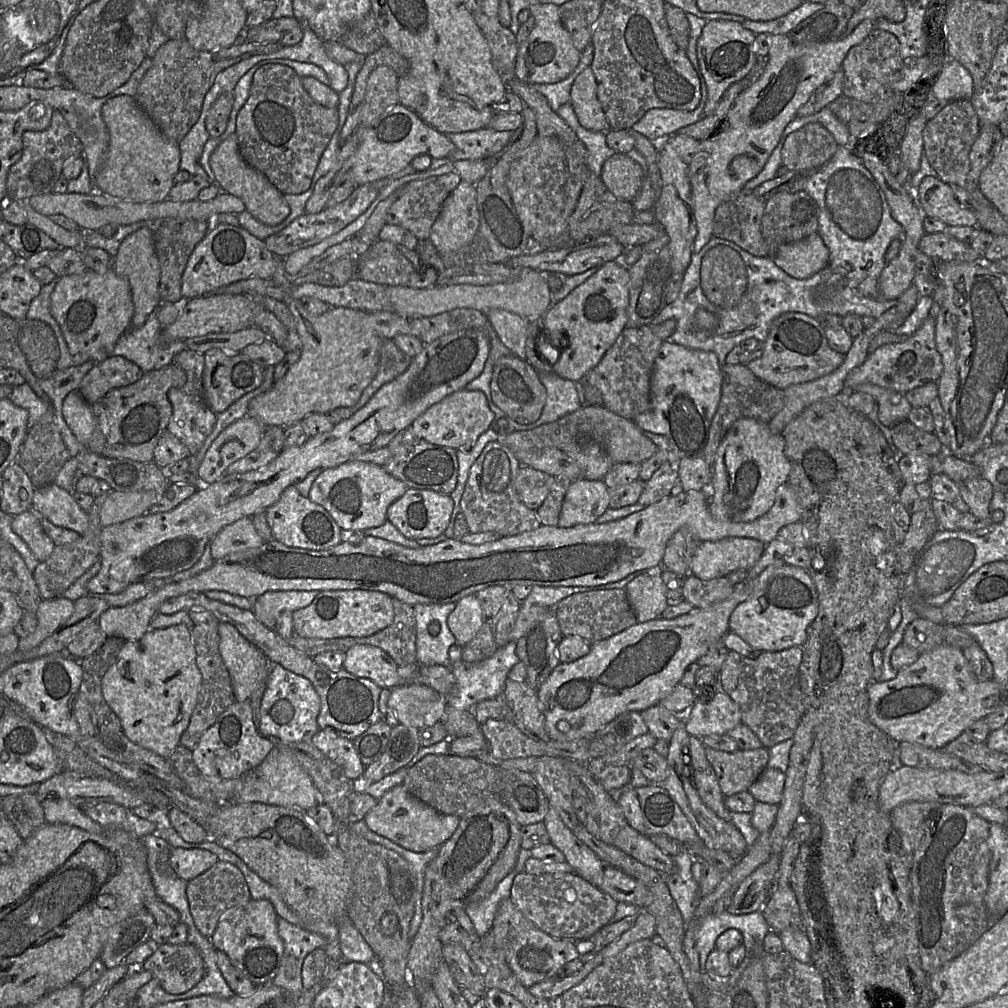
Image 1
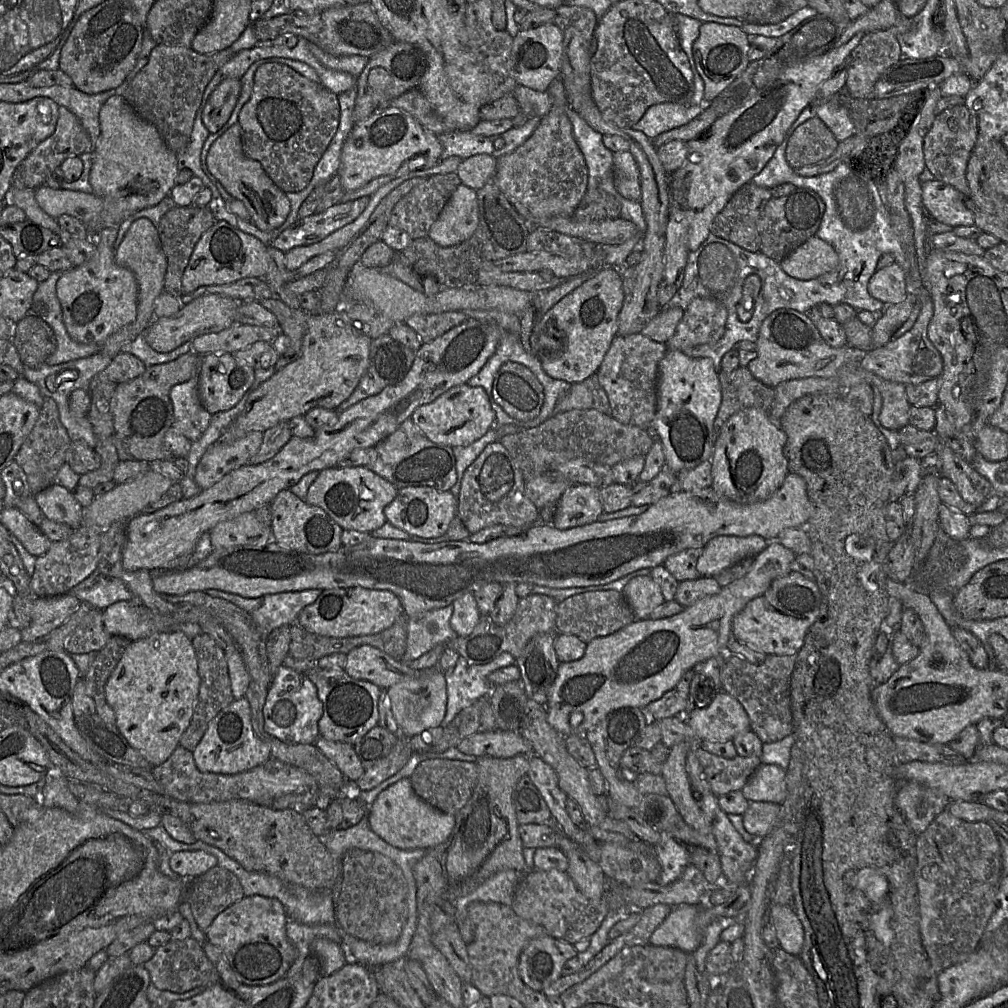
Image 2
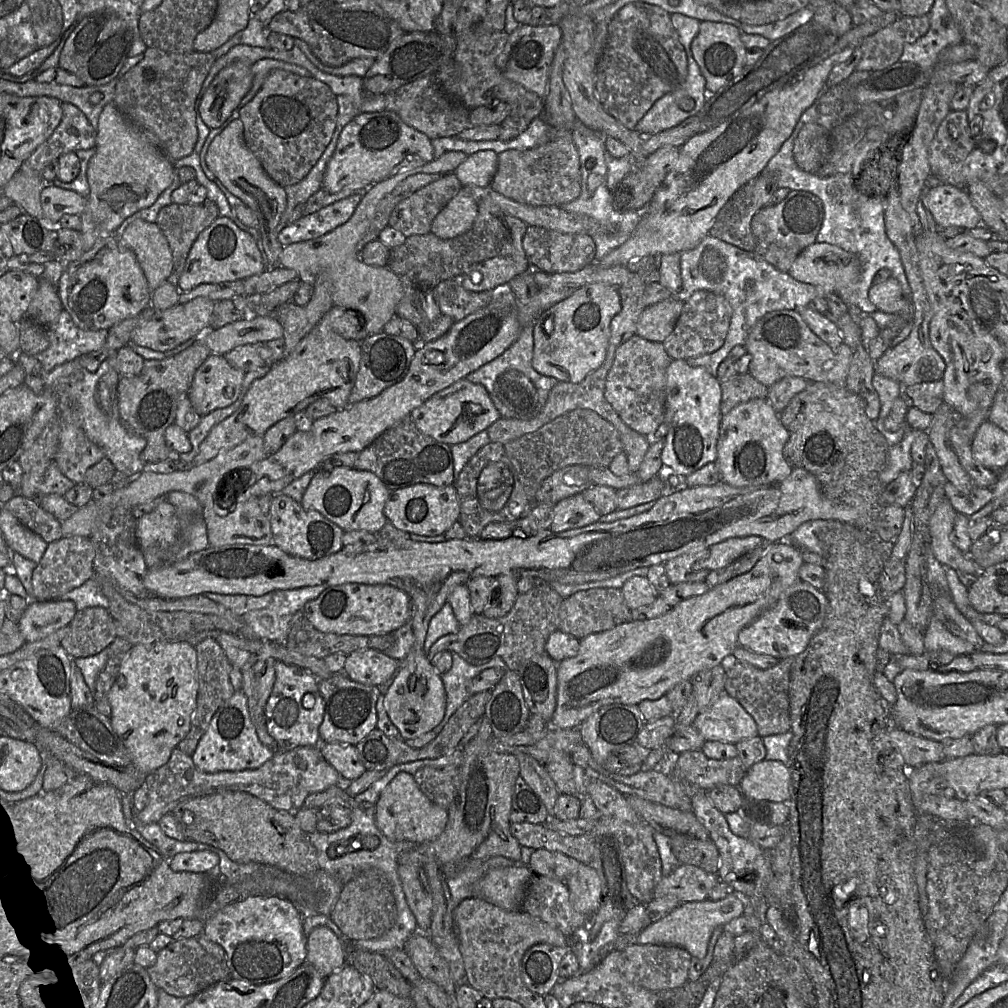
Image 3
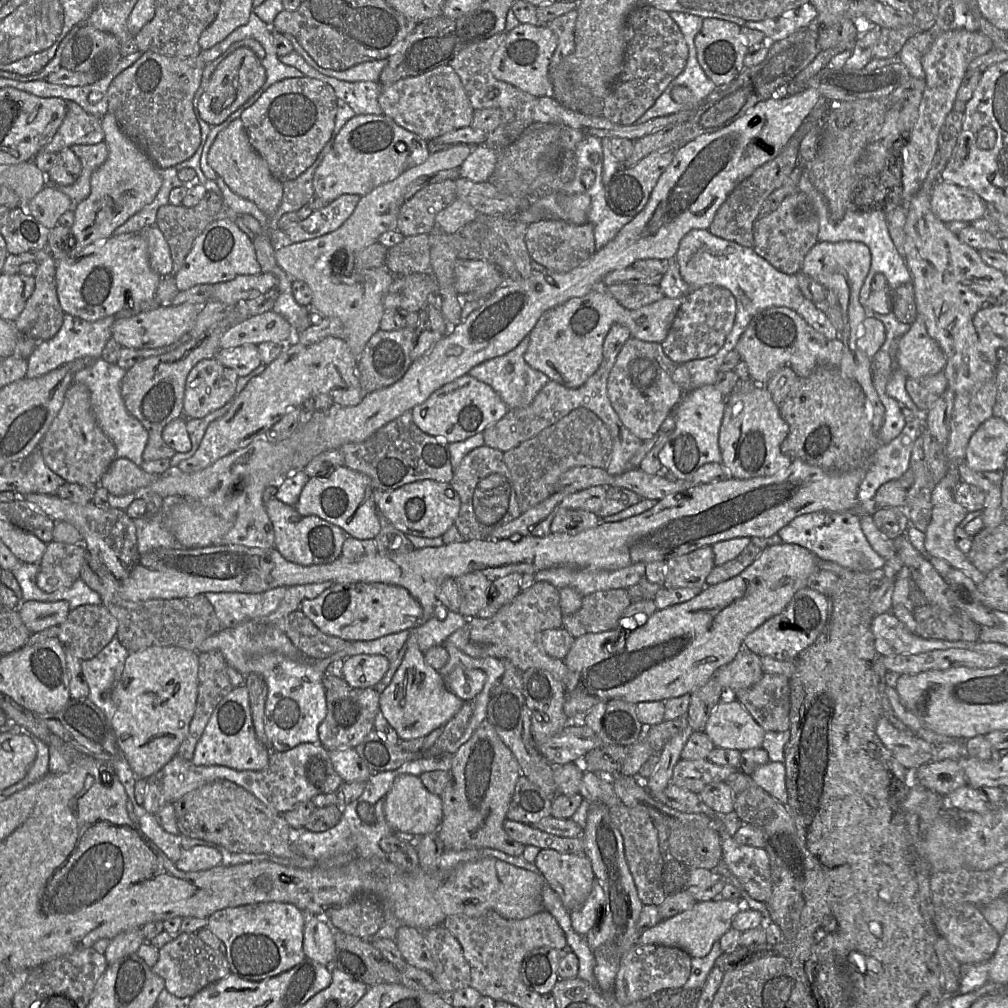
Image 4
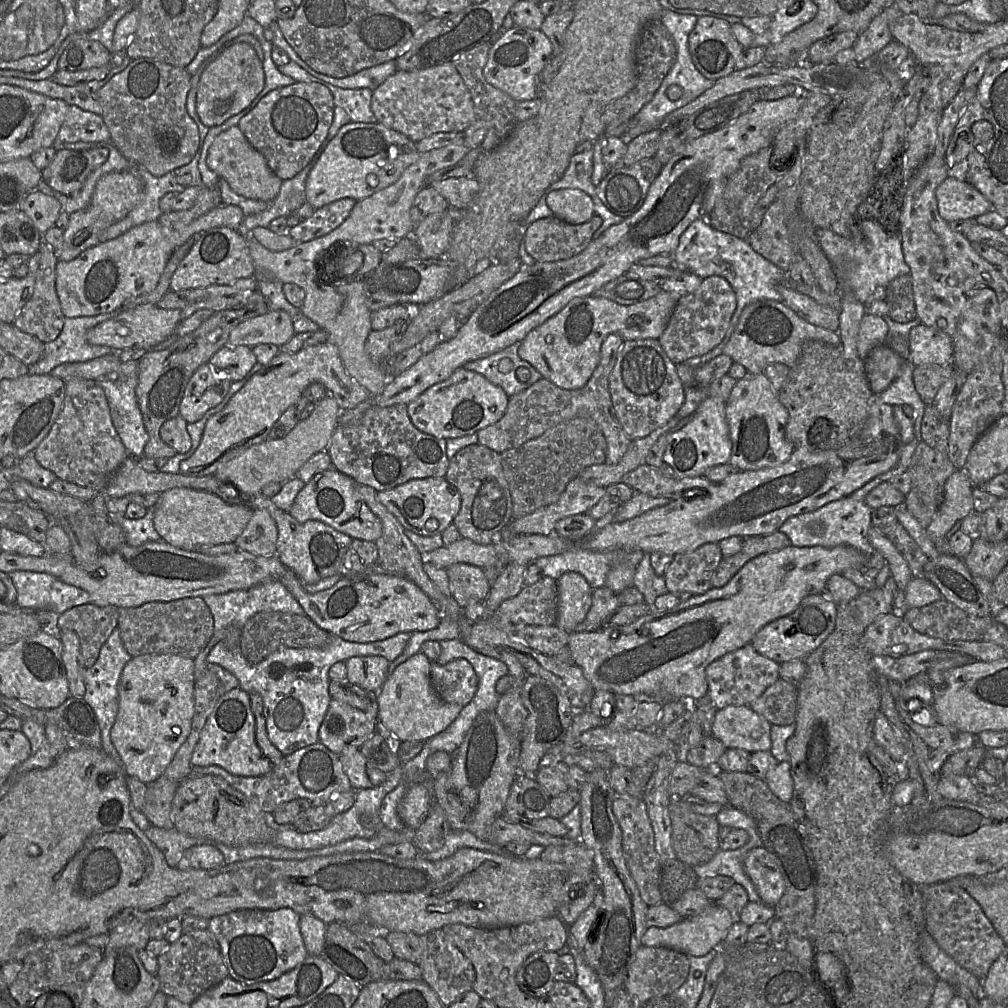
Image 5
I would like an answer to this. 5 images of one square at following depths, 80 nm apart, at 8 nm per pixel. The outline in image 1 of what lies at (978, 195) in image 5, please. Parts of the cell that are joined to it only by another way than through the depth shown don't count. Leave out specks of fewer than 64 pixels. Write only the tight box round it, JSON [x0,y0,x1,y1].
[913,177,977,226]

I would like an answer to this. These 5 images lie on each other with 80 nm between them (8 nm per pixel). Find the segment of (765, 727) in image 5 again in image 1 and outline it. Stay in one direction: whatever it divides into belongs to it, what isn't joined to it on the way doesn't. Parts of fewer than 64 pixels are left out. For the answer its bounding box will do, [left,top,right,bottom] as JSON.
[681,690,742,739]

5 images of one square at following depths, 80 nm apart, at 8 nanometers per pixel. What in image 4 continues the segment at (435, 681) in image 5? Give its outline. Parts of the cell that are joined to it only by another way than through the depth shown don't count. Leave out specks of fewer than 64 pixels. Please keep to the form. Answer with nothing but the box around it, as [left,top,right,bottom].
[443,666,486,702]

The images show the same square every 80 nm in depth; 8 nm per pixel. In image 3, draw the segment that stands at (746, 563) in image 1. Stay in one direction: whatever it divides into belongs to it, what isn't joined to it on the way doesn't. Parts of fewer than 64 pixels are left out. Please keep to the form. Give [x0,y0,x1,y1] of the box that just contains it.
[706,535,765,571]

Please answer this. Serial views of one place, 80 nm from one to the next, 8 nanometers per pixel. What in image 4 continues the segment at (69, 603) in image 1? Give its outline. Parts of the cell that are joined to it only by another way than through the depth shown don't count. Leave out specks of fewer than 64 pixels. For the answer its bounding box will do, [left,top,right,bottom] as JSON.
[18,601,70,634]

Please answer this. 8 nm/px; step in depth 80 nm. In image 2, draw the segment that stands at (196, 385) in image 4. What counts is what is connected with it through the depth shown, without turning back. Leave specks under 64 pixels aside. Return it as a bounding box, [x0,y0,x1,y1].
[198,353,255,414]

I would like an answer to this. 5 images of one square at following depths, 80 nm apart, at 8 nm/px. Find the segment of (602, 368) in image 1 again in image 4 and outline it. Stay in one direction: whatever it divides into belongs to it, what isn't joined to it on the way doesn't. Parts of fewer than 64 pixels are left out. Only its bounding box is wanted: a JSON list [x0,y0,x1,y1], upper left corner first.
[607,337,683,441]

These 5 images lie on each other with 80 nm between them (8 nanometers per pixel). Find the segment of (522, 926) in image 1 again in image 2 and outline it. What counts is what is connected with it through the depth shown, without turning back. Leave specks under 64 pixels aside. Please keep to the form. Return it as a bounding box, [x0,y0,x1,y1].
[519,935,576,992]

